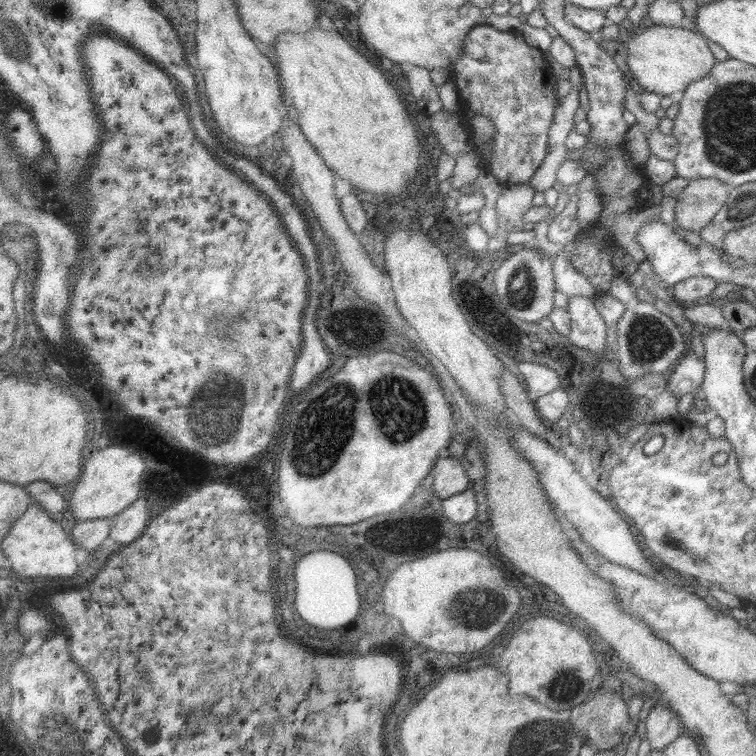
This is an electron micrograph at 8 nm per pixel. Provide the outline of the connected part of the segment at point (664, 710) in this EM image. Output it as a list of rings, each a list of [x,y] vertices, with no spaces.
[[[660,702],[645,719],[646,739],[650,742],[651,750],[662,751],[684,733],[678,716]]]

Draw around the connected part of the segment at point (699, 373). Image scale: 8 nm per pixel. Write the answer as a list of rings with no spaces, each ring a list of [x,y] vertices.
[[[692,350],[680,358],[679,364],[667,382],[666,389],[676,396],[692,393],[698,386],[702,386],[705,377],[705,363]]]

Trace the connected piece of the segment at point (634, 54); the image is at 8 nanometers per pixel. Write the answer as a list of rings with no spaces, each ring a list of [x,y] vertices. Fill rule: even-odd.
[[[650,23],[648,27],[638,29],[638,32],[634,35],[628,35],[625,32],[622,40],[628,48],[627,62],[634,80],[644,90],[658,94],[661,97],[675,95],[676,93],[682,95],[684,89],[690,83],[708,76],[708,73],[712,72],[712,67],[718,62],[709,49],[710,42],[706,41],[701,34],[690,31],[687,26],[665,27]]]

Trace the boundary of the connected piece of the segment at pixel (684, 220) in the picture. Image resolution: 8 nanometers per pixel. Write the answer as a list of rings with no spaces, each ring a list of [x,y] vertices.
[[[720,180],[690,181],[676,198],[674,212],[677,226],[686,231],[701,232],[718,215],[731,190]]]

